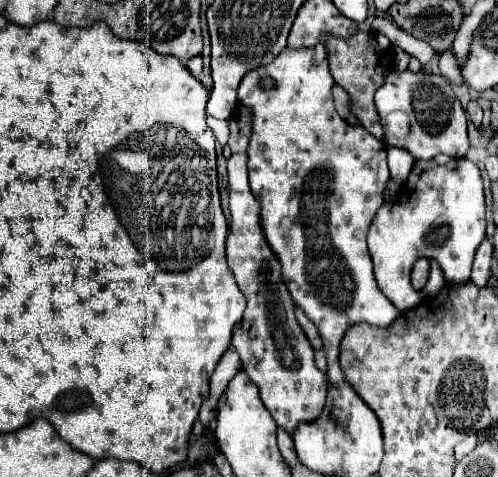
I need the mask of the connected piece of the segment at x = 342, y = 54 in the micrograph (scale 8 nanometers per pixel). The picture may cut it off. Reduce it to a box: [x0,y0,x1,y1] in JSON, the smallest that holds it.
[326,32,392,138]

